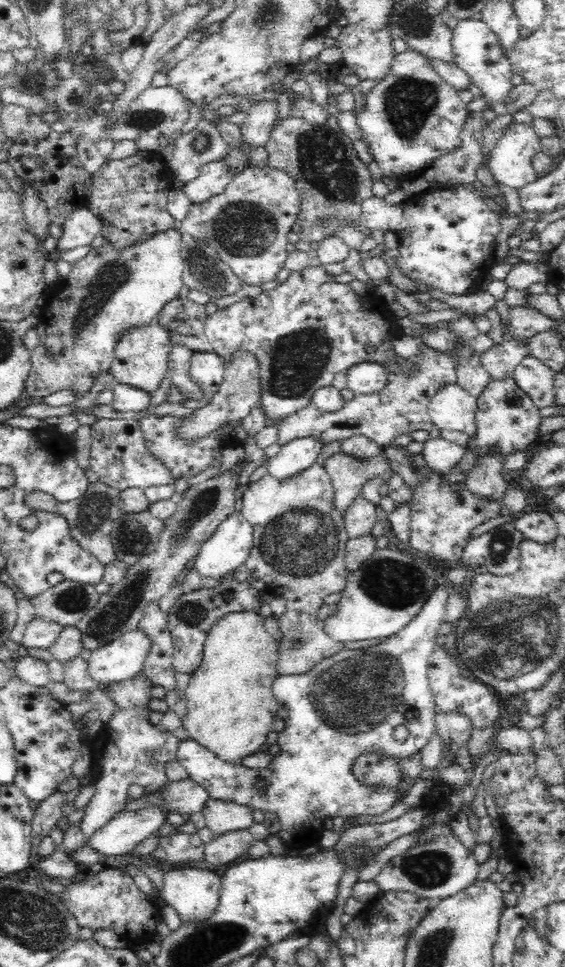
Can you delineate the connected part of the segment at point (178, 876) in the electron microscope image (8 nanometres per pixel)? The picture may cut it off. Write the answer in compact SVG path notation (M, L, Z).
M188 866L170 867L165 869L161 896L167 906L178 912L182 924L202 922L202 920L208 920L218 906L222 886L221 880L222 877L218 875L218 872L212 869L203 870Z

